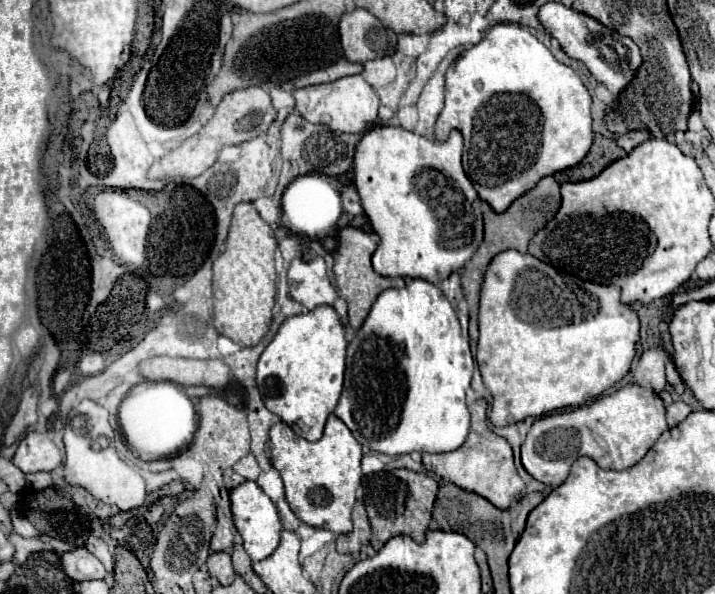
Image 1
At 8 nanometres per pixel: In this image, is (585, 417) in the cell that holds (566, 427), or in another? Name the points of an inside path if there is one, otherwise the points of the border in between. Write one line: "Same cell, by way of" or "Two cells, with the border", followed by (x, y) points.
Same cell, by way of (574, 420)

